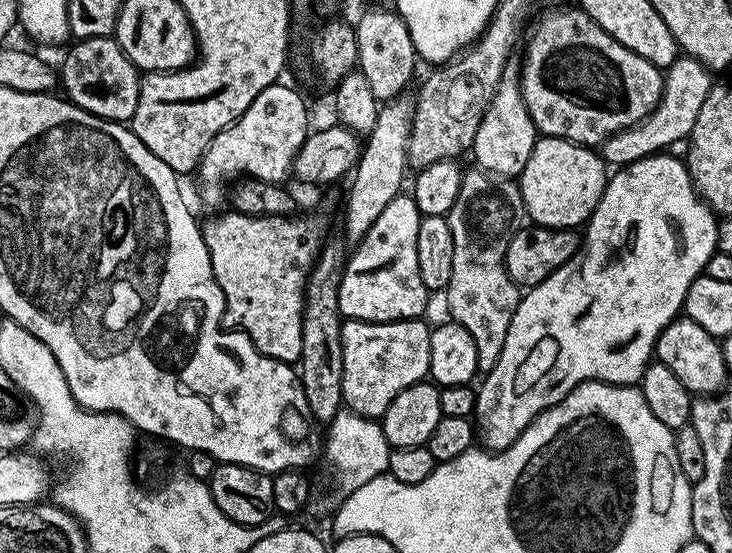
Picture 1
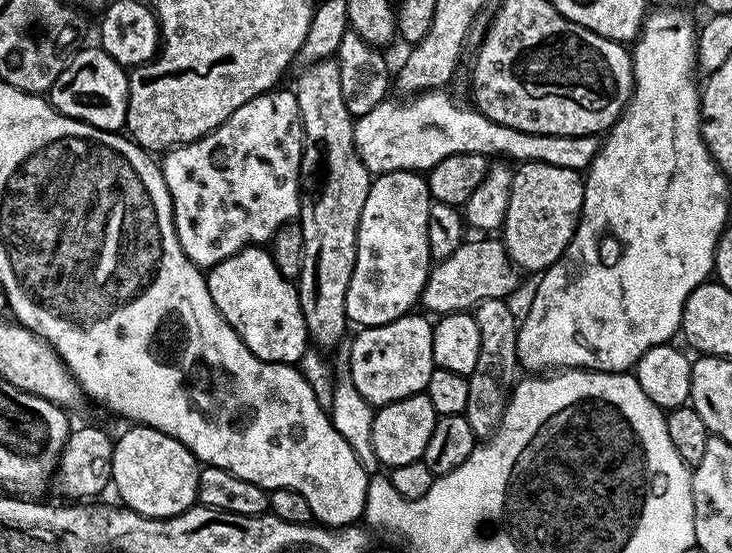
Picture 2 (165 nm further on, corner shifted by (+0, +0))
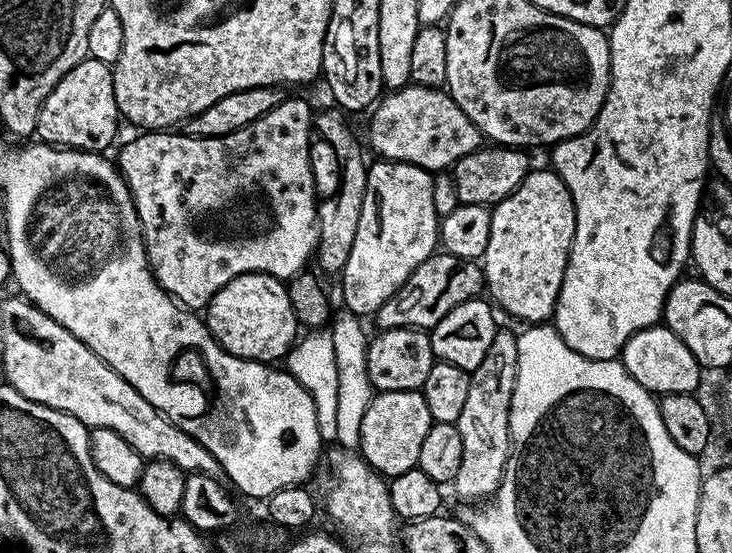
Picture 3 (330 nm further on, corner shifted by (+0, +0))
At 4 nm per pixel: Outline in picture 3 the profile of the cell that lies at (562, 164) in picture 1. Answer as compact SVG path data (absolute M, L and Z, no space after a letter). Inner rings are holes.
M529 171L528 177L492 208L490 242L486 242L482 257L487 295L529 325L553 319L576 229L570 190L556 171L547 171Z

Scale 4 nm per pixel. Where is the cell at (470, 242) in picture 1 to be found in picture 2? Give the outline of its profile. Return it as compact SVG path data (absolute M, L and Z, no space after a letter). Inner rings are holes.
M507 299L483 300L474 309L474 315L478 322L480 345L478 346L478 362L474 365L474 370L467 376L470 399L466 401L464 417L470 422L470 430L474 430L474 434L478 438L487 438L499 428L504 411L508 409L508 402L512 399L512 390L518 383L516 372L521 371L520 359L518 358L518 334L516 333L518 316L512 313L512 308L508 303Z

